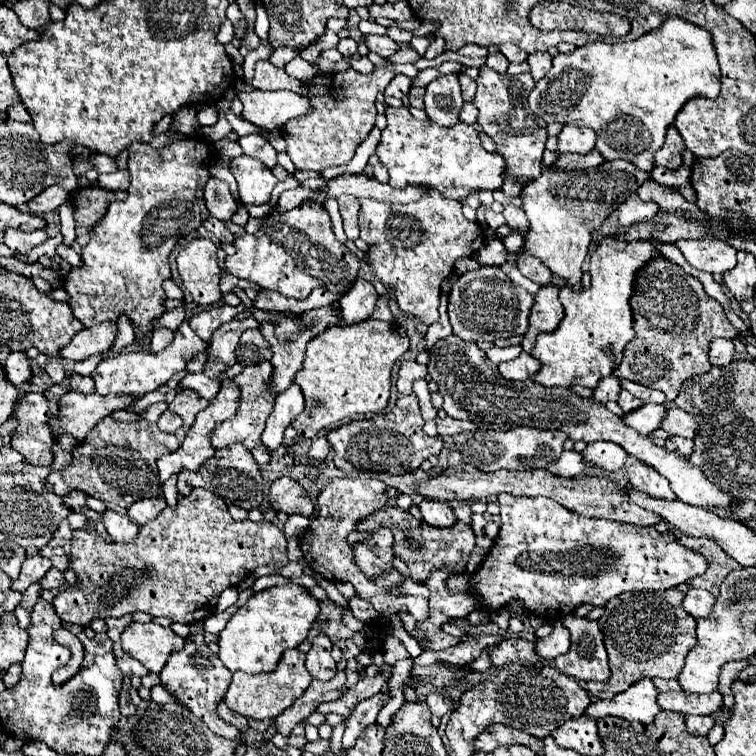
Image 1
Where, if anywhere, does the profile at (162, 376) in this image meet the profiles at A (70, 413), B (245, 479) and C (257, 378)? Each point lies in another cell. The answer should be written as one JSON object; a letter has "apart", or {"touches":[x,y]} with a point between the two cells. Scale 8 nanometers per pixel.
{"A":{"touches":[116,394]},"B":"apart","C":"apart"}

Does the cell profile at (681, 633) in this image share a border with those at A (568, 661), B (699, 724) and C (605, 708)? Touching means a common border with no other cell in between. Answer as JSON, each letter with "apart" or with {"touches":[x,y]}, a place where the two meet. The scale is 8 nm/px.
{"A":{"touches":[607,656]},"B":"apart","C":{"touches":[627,688]}}

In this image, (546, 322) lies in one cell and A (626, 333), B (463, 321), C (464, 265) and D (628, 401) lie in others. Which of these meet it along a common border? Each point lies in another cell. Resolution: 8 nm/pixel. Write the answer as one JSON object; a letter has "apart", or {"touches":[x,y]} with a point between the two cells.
{"A":{"touches":[559,323]},"B":{"touches":[529,314]},"C":"apart","D":"apart"}

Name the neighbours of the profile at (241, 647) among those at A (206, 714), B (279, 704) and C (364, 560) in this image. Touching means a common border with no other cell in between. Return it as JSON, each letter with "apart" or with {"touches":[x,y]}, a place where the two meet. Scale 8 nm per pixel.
{"A":{"touches":[224,664]},"B":{"touches":[265,672]},"C":"apart"}

